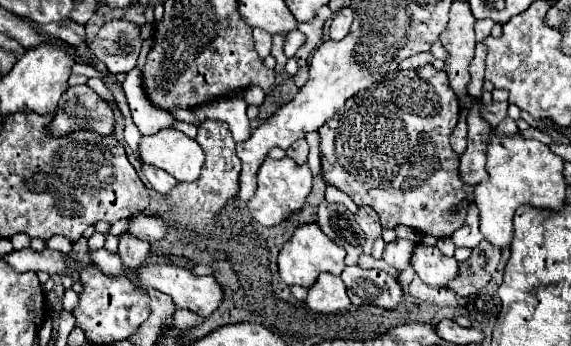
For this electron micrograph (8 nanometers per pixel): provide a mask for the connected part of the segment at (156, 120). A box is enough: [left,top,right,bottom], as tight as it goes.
[124,36,174,135]

